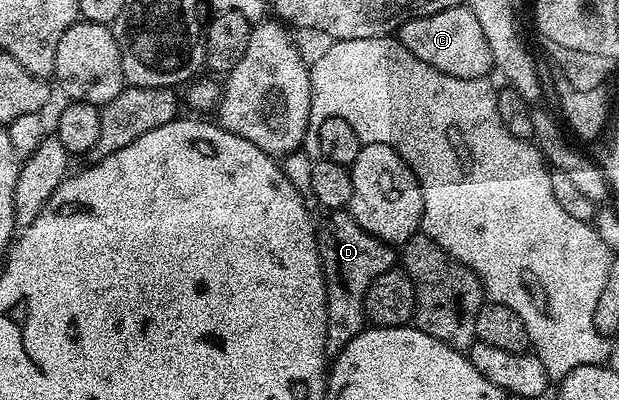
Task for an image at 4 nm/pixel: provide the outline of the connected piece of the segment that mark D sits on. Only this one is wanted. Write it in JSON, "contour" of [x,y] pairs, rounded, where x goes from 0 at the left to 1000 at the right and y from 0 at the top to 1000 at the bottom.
{"contour":[[[561,523],[538,525],[528,538],[530,548],[523,555],[523,568],[519,563],[514,575],[514,613],[517,618],[517,665],[523,675],[523,718],[527,720],[527,760],[530,763],[530,798],[527,800],[527,840],[530,843],[530,885],[541,890],[553,880],[553,870],[569,845],[580,845],[582,835],[591,823],[591,798],[588,790],[588,743],[591,730],[598,720],[598,710],[604,710],[604,700],[611,700],[611,690],[617,690],[617,680],[635,673],[643,655],[643,635],[640,635],[628,608],[611,600],[603,585],[595,585],[586,570],[570,550],[567,535],[562,533]]]}

